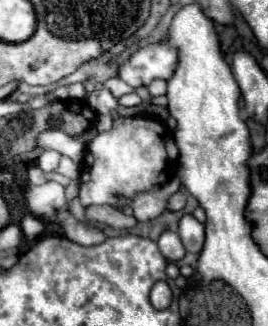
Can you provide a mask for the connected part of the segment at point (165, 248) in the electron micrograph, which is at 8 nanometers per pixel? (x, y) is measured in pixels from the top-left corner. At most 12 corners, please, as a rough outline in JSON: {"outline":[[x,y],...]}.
{"outline":[[165,230],[159,236],[161,254],[169,262],[185,256],[177,232]]}

